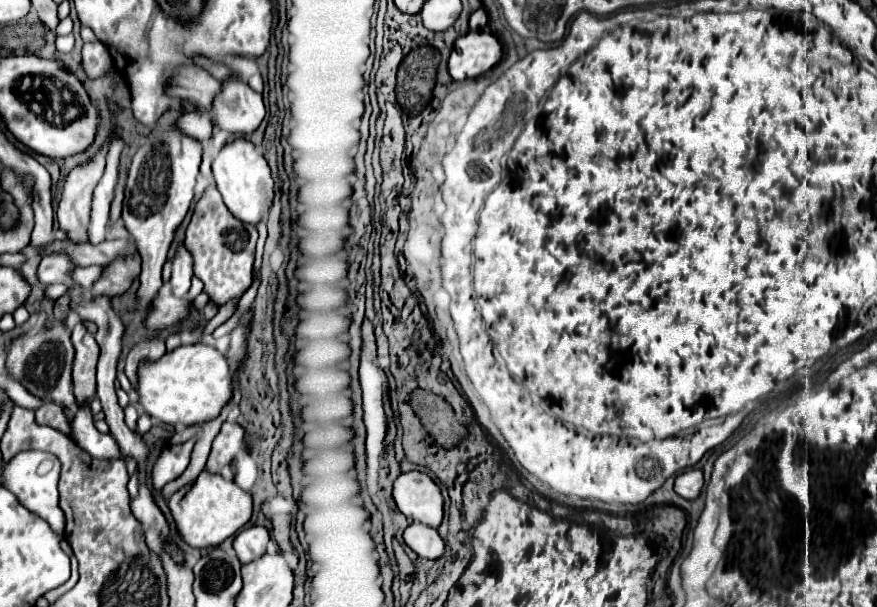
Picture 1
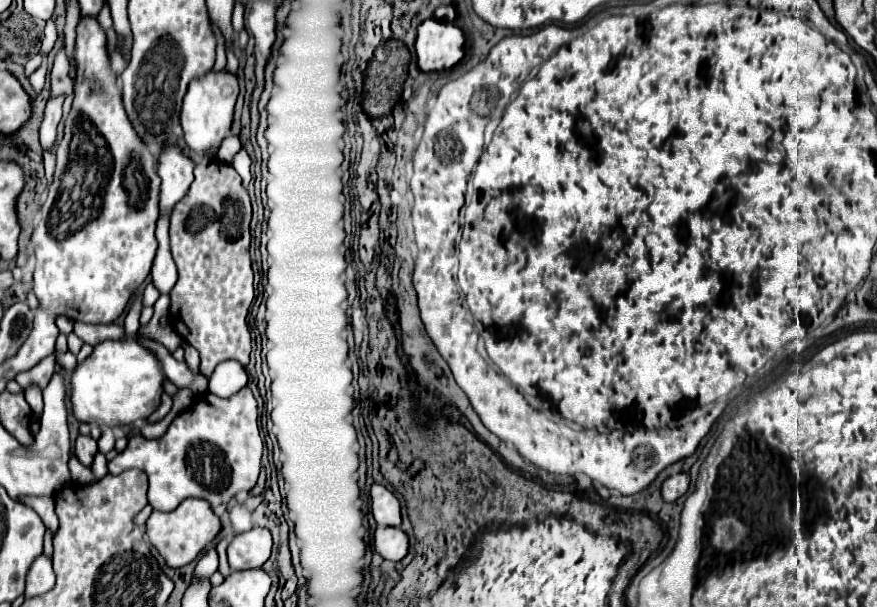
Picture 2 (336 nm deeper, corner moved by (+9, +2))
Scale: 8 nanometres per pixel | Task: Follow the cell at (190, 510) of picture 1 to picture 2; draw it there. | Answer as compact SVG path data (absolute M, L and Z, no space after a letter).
M189 497L185 499L175 511L163 513L163 511L153 511L149 521L147 521L147 537L155 545L155 549L161 553L161 557L167 561L171 567L183 567L191 563L221 531L221 519L213 511L213 507L199 497Z

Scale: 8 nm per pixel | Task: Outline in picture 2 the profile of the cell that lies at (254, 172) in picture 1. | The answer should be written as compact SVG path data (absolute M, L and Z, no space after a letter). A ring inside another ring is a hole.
M211 71L205 79L193 81L189 85L189 91L185 95L185 103L181 109L181 127L185 133L185 143L201 155L205 161L213 161L223 143L223 139L231 133L231 123L233 123L233 107L235 99L239 95L239 85L237 77L229 75L225 71L215 73ZM213 149L213 153L209 153Z

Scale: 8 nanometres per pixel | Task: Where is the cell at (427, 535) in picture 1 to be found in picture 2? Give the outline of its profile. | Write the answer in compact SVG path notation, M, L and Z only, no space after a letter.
M377 527L373 541L375 551L389 561L401 561L409 551L409 537L399 527Z

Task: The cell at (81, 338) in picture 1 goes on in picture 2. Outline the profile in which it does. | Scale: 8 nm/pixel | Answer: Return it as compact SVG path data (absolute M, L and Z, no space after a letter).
M77 435L77 441L75 441L75 455L77 459L89 467L89 463L93 461L93 455L97 453L97 441L91 437L91 435Z

